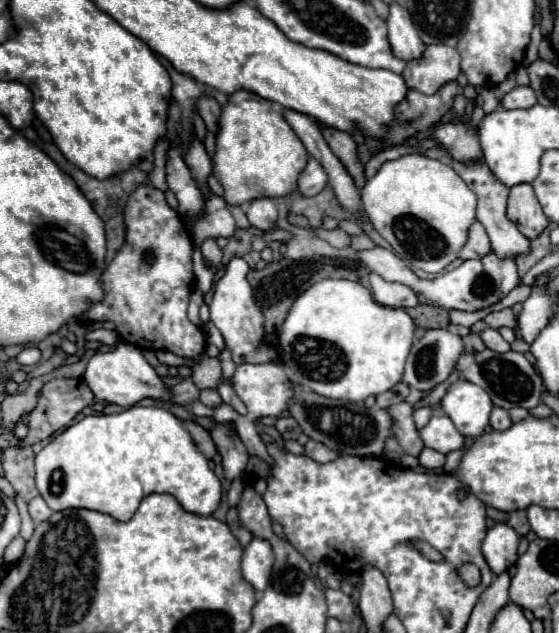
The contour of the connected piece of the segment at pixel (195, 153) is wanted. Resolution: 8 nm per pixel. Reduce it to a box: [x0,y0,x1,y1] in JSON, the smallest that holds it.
[184,137,212,197]

